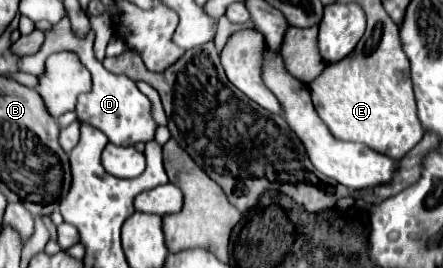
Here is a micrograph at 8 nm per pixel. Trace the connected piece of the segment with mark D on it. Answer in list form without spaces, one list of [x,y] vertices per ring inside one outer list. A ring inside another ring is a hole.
[[[64,19],[58,25],[54,25],[54,29],[50,33],[46,33],[46,41],[44,41],[40,53],[28,55],[28,57],[20,59],[20,71],[32,73],[32,75],[40,77],[40,73],[46,71],[44,69],[44,61],[52,53],[60,53],[60,51],[72,51],[72,53],[76,53],[80,57],[82,65],[92,73],[92,89],[90,89],[90,93],[84,93],[78,99],[78,105],[76,105],[78,119],[82,123],[90,123],[92,127],[100,129],[110,139],[110,143],[114,143],[114,145],[128,147],[128,145],[134,145],[138,141],[144,141],[144,143],[154,141],[158,123],[152,117],[152,101],[128,77],[124,77],[124,75],[112,75],[110,71],[106,71],[102,67],[102,63],[94,57],[92,43],[94,43],[94,33],[90,33],[86,39],[78,39],[78,37],[74,37],[74,33],[70,29],[70,21]]]

